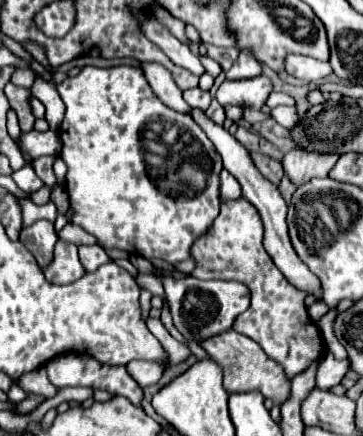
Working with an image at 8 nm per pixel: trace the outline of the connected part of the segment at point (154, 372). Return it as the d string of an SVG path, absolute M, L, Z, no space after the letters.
M130 361L128 373L136 379L140 387L148 387L160 381L162 377L162 365L158 361Z

